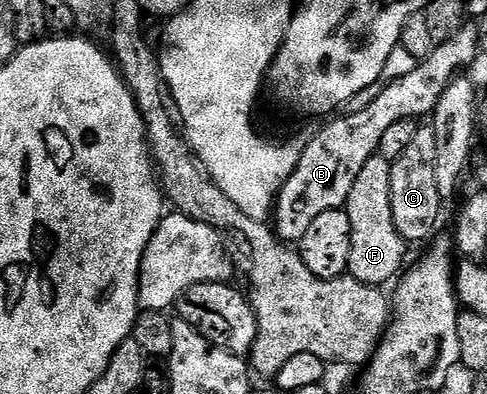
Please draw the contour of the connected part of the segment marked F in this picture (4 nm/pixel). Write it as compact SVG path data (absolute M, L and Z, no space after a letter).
M379 154L373 156L367 162L367 166L359 170L359 178L355 178L355 186L351 186L351 194L344 207L351 222L351 258L348 275L354 276L359 282L374 286L385 286L389 279L392 281L406 263L407 241L401 237L399 230L395 230L395 218L391 218L390 163Z

